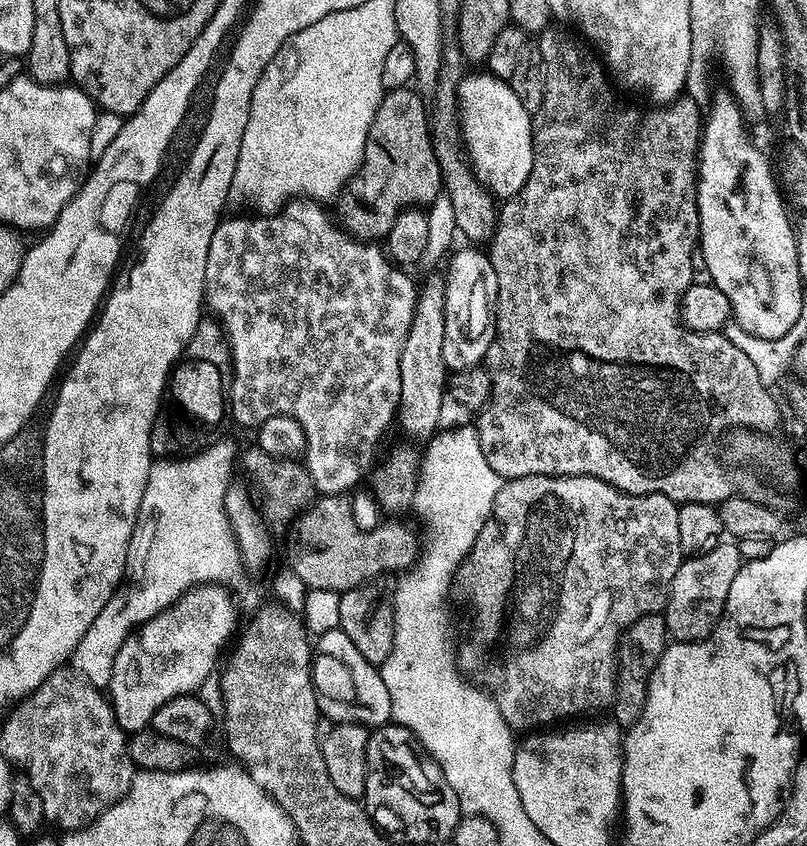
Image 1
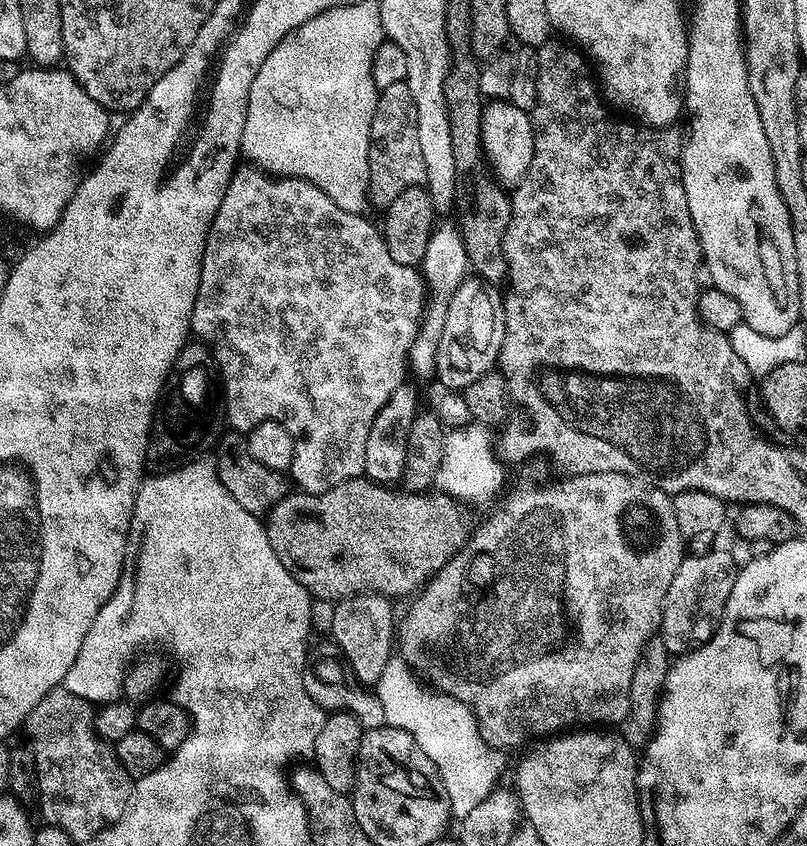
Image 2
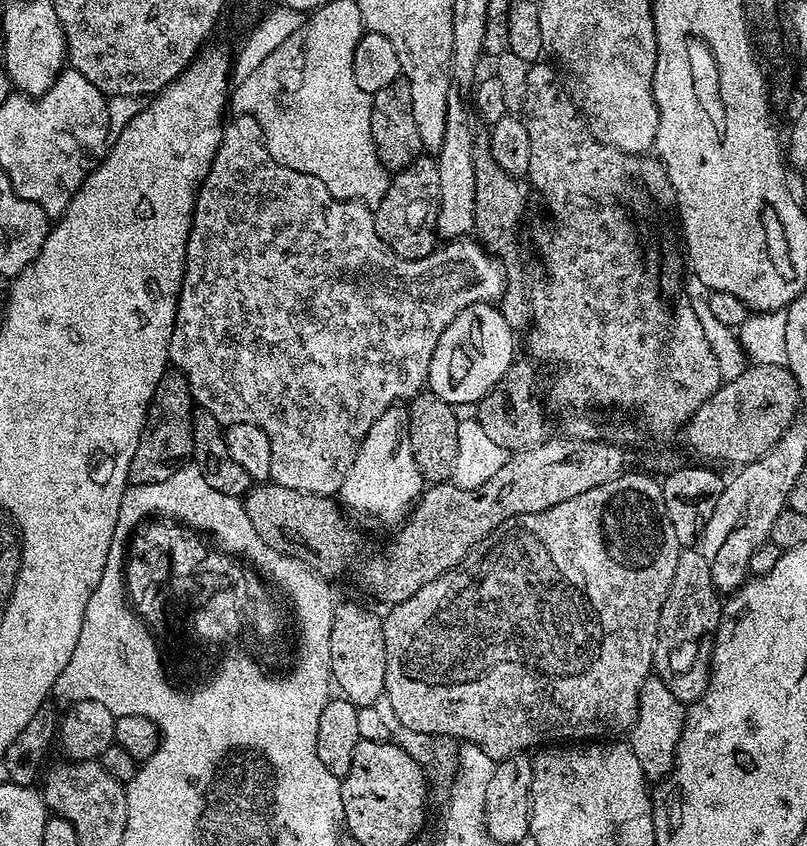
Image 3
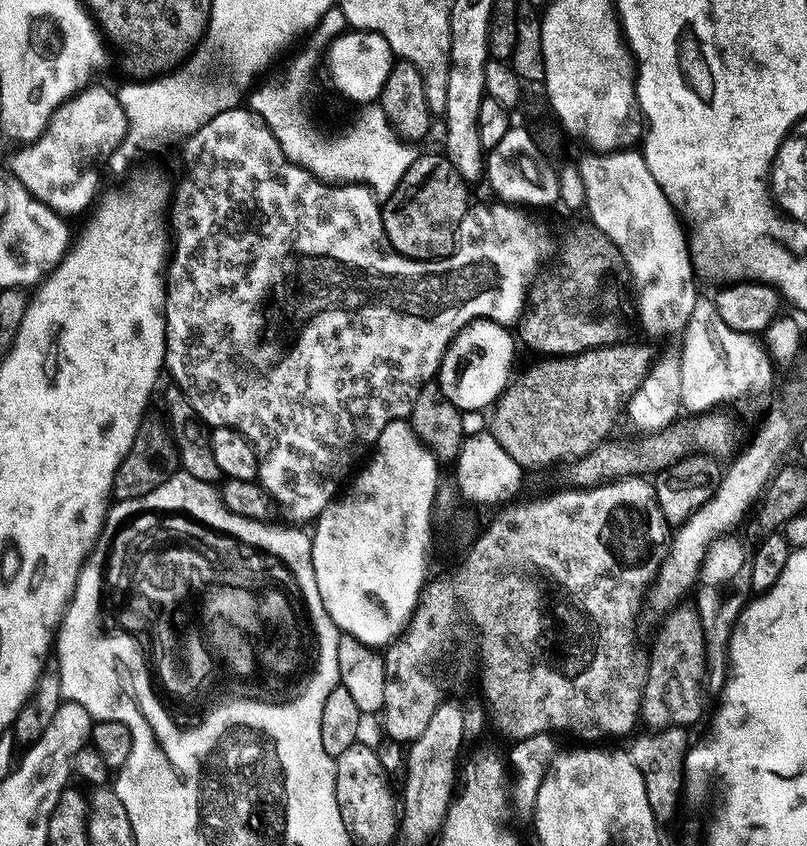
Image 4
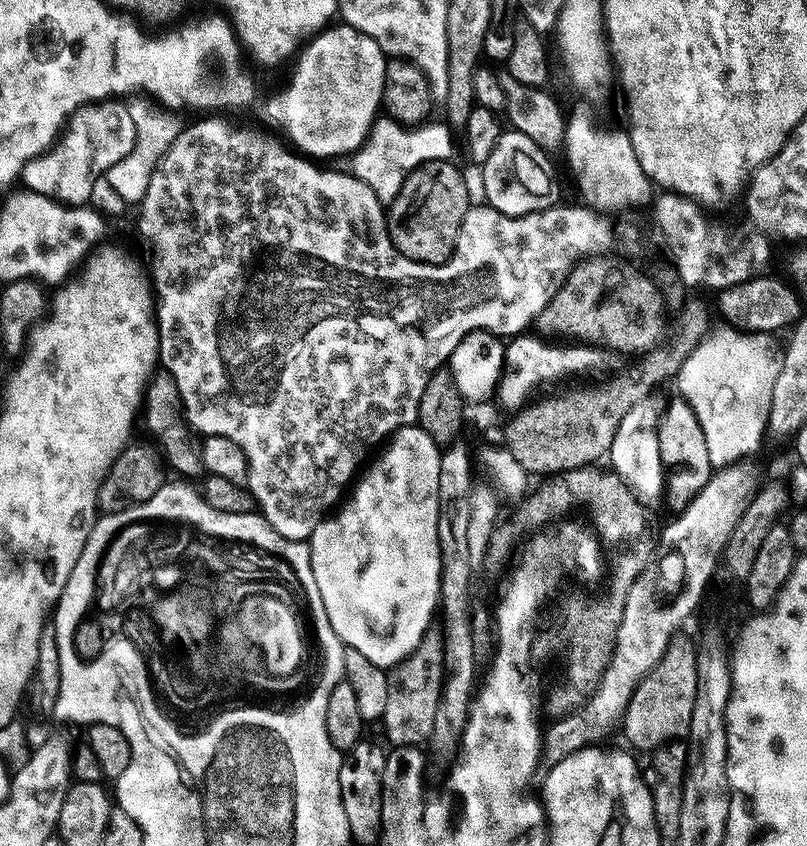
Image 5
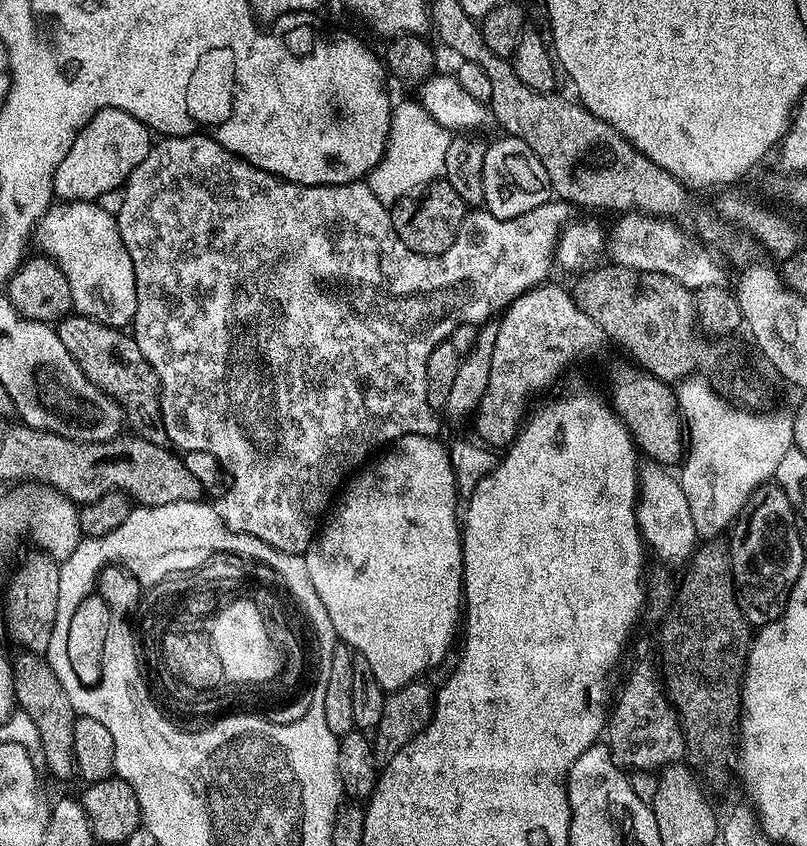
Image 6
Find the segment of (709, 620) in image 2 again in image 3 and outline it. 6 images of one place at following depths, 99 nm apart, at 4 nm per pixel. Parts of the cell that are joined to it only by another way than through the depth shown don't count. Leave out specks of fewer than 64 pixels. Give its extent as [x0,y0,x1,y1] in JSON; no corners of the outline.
[654,550,722,706]

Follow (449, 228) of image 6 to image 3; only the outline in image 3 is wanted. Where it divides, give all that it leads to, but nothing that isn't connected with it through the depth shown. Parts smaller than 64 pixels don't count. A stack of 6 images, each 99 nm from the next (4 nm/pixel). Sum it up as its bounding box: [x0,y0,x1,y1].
[374,155,440,260]

